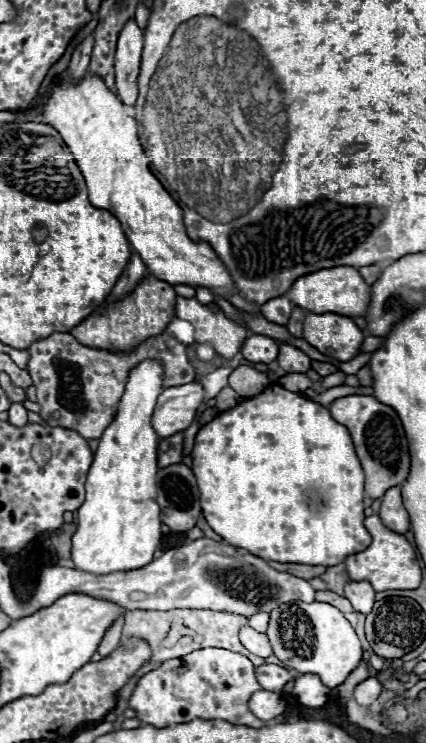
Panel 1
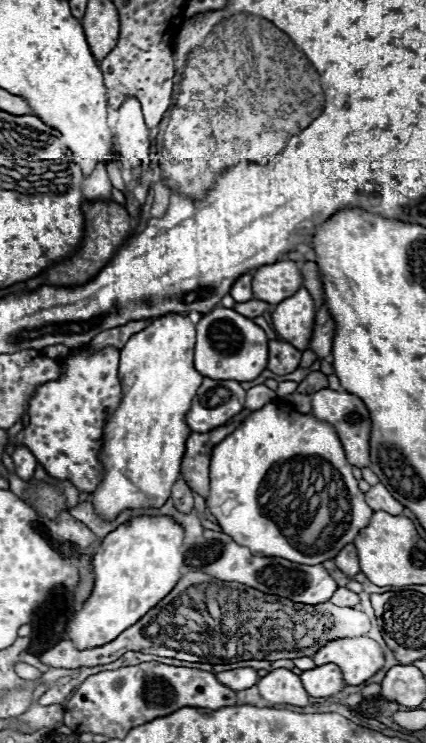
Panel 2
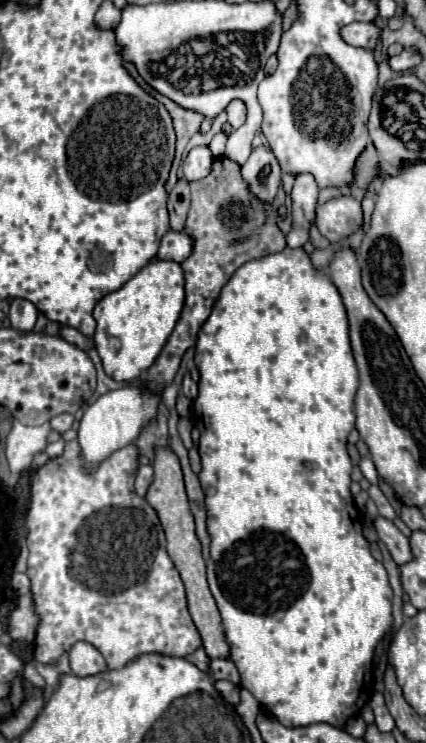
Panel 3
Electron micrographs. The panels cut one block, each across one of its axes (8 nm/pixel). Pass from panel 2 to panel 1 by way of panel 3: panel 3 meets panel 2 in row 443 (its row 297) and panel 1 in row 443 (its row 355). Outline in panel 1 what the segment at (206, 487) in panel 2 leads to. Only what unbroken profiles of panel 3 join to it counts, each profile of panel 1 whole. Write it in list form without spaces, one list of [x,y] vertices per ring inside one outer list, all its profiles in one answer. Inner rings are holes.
[[[182,432],[162,438],[160,446],[158,446],[158,466],[164,468],[170,464],[180,464],[182,462],[182,444],[184,444]]]

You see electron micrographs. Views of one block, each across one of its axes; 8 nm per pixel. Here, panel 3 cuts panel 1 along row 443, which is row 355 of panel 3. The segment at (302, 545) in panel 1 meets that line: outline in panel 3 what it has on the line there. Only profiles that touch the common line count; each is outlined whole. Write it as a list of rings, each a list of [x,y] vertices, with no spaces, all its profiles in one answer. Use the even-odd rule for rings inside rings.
[[[284,248],[278,254],[246,262],[234,272],[230,282],[222,288],[222,294],[214,304],[210,318],[204,322],[198,334],[194,362],[200,370],[200,400],[194,400],[192,422],[200,422],[198,450],[202,458],[202,472],[198,476],[206,494],[208,532],[212,538],[210,562],[206,562],[208,584],[222,614],[224,636],[230,644],[230,660],[236,664],[240,672],[242,686],[248,692],[252,692],[252,696],[264,706],[264,710],[270,716],[274,716],[280,724],[308,726],[326,722],[332,726],[344,726],[346,720],[350,716],[356,716],[368,702],[368,692],[362,692],[364,676],[372,670],[372,658],[378,640],[388,632],[392,624],[392,588],[388,584],[388,574],[384,566],[376,562],[370,554],[368,540],[362,534],[362,518],[356,512],[350,494],[352,462],[346,450],[346,438],[354,428],[356,420],[354,394],[358,388],[358,370],[352,358],[352,348],[348,340],[348,320],[342,298],[332,280],[312,268],[310,256],[304,254],[302,248]]]

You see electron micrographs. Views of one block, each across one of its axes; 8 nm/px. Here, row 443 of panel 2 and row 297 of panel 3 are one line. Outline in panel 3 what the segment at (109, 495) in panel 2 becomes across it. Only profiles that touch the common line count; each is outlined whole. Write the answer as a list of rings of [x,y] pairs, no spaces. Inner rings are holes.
[[[152,258],[120,290],[106,294],[94,308],[96,350],[108,376],[120,382],[140,378],[160,356],[184,306],[184,270],[174,260]]]

